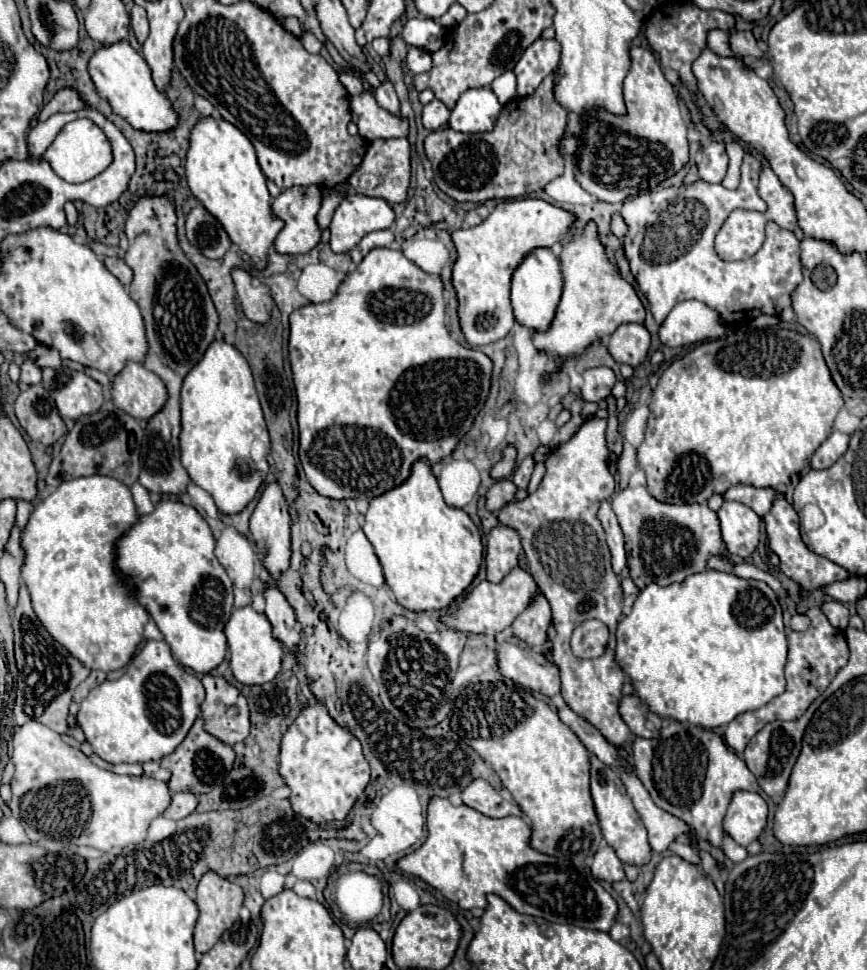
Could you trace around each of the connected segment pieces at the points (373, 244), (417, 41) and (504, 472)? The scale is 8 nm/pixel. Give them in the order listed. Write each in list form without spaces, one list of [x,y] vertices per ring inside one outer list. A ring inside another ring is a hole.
[[[382,229],[382,231],[374,231],[374,233],[368,233],[352,251],[350,251],[350,257],[354,263],[360,263],[362,257],[370,251],[370,249],[376,249],[376,247],[390,247],[394,241],[394,233],[390,229]]]
[[[414,17],[408,19],[402,31],[402,39],[408,45],[414,45],[418,49],[426,49],[430,53],[438,51],[444,43],[444,29],[428,17]]]
[[[506,445],[502,451],[502,459],[498,463],[494,463],[494,467],[490,469],[490,477],[492,479],[506,479],[516,467],[516,447],[514,445]]]

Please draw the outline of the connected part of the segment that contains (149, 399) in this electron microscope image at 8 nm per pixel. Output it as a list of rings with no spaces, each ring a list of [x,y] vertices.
[[[128,361],[110,385],[112,403],[134,419],[150,419],[166,403],[166,387],[162,379],[148,371],[142,363]]]

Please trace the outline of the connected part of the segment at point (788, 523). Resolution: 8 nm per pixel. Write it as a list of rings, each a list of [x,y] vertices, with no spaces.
[[[782,493],[776,495],[776,501],[770,509],[770,513],[764,517],[764,523],[766,523],[766,531],[768,531],[768,541],[770,541],[770,549],[780,557],[780,571],[790,577],[792,581],[800,583],[804,589],[822,589],[822,587],[828,587],[830,583],[836,583],[836,581],[844,581],[850,577],[850,573],[832,563],[830,559],[822,557],[822,555],[816,555],[812,553],[802,537],[800,537],[800,521],[798,521],[798,513],[794,511],[794,507],[784,499]]]

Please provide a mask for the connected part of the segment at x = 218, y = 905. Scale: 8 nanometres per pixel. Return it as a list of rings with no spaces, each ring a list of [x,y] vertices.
[[[208,871],[196,889],[196,905],[200,911],[200,917],[196,921],[196,929],[194,929],[194,949],[196,953],[206,953],[214,947],[214,943],[220,939],[220,935],[230,929],[234,925],[234,921],[238,919],[238,911],[242,907],[242,899],[244,893],[240,889],[240,885],[230,883],[228,879],[222,879],[220,875],[216,875],[214,871]]]

